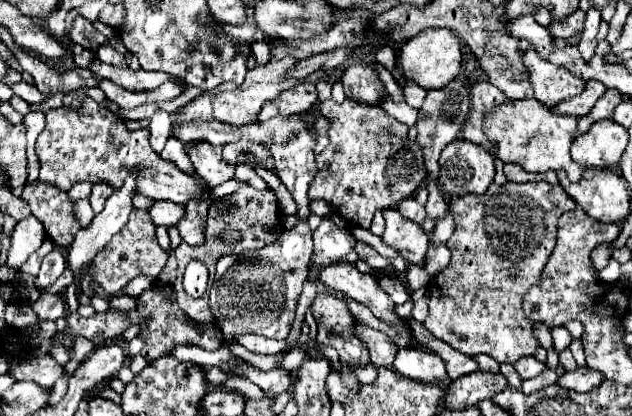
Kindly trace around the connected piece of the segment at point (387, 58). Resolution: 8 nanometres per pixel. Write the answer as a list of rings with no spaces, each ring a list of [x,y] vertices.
[[[382,44],[382,46],[378,46],[376,48],[376,60],[378,60],[378,64],[382,64],[382,66],[386,66],[388,71],[392,74],[397,84],[400,84],[400,87],[404,87],[404,80],[402,78],[402,74],[398,72],[395,68],[396,61],[394,56],[394,50],[392,50],[392,46],[390,44]]]

